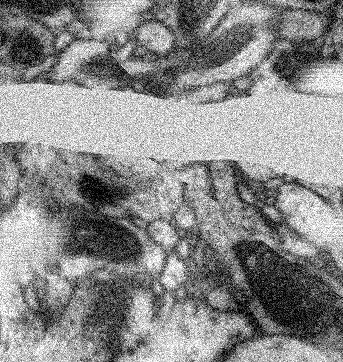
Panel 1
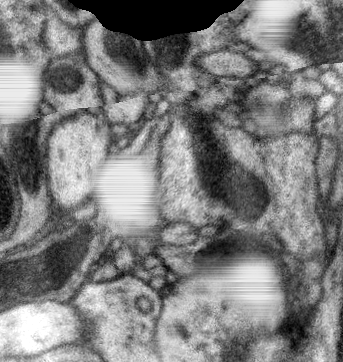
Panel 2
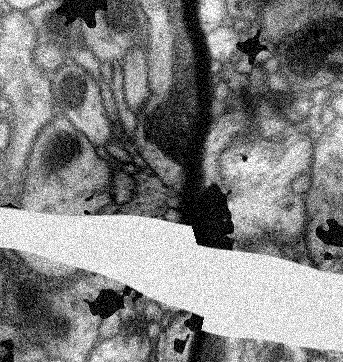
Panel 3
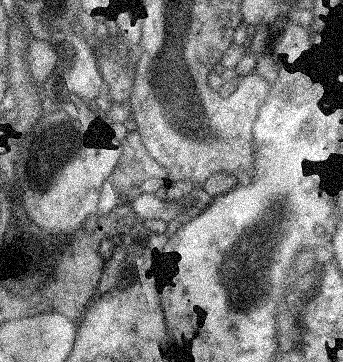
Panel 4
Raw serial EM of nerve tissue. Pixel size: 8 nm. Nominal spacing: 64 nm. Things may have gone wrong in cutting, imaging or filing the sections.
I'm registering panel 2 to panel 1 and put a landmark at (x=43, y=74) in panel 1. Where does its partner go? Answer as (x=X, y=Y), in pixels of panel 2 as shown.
(x=325, y=143)

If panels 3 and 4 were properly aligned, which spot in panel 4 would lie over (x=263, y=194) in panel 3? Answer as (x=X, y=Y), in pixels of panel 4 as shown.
(x=296, y=185)

